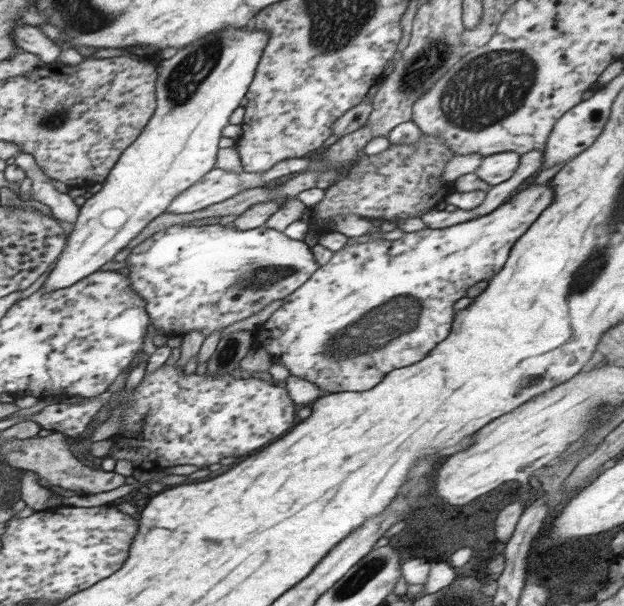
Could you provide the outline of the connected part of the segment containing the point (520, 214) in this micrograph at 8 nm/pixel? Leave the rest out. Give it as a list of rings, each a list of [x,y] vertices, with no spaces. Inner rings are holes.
[[[551,180],[545,184],[528,183],[526,188],[517,192],[512,199],[495,208],[493,212],[485,214],[482,217],[474,218],[447,228],[426,228],[416,232],[406,232],[401,239],[391,241],[381,239],[381,241],[373,241],[355,244],[343,247],[341,250],[334,251],[333,257],[323,266],[319,267],[305,281],[297,291],[289,294],[284,298],[283,304],[278,310],[273,312],[273,315],[259,329],[253,331],[255,337],[255,345],[263,347],[270,353],[274,362],[283,364],[291,376],[303,377],[307,381],[315,383],[321,387],[323,394],[334,392],[363,392],[377,386],[381,379],[389,375],[389,372],[406,368],[411,364],[416,364],[424,360],[428,356],[428,352],[433,350],[441,341],[448,338],[450,334],[454,317],[457,312],[454,311],[455,303],[459,298],[466,296],[469,288],[477,282],[489,281],[493,274],[497,274],[503,268],[508,259],[509,252],[513,248],[513,244],[517,242],[520,236],[537,220],[537,217],[553,202],[555,198],[555,189],[551,187]]]

